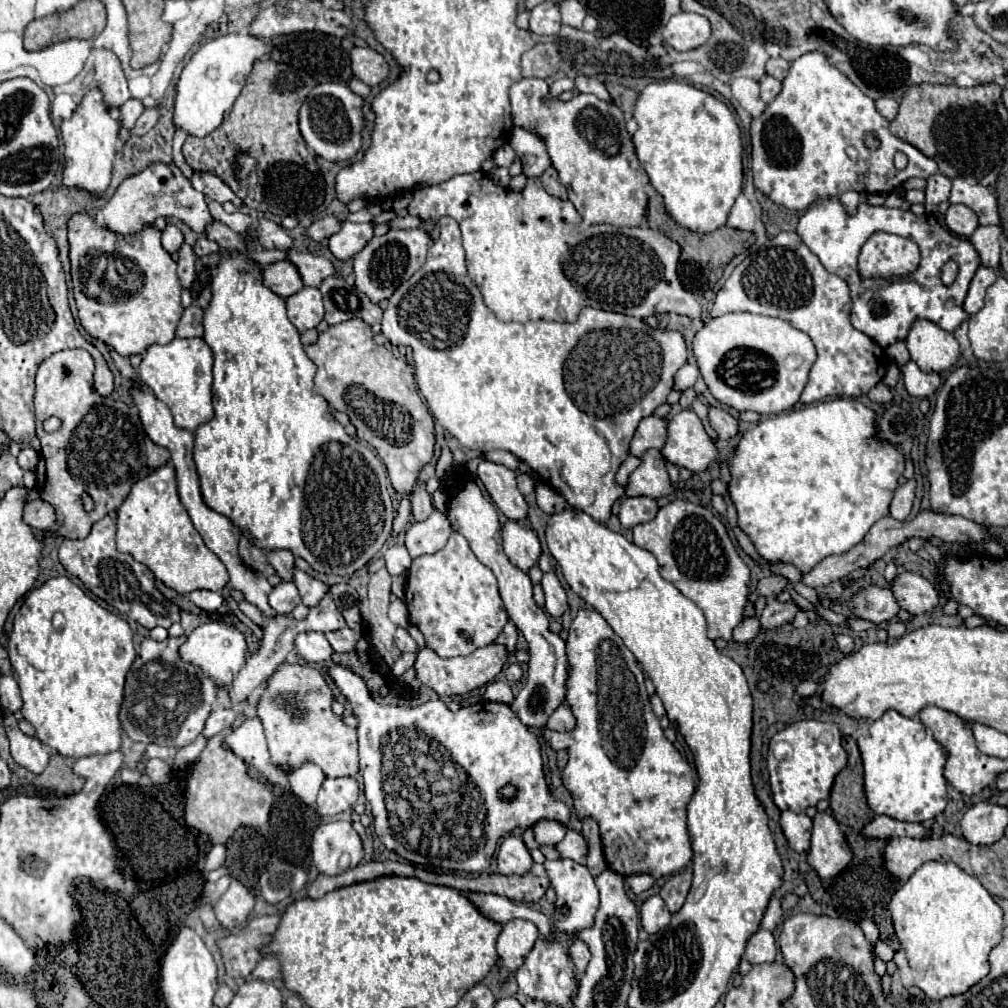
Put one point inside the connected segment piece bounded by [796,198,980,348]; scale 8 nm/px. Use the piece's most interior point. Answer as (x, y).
(883, 308)

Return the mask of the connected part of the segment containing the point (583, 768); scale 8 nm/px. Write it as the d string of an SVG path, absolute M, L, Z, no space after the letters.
M580 608L566 638L566 654L570 662L566 702L576 716L576 730L552 732L544 728L544 738L550 740L554 750L568 748L570 758L562 770L564 786L574 796L574 808L580 818L594 816L600 826L604 858L608 868L622 876L648 872L656 878L678 872L692 860L692 842L688 834L686 810L696 780L690 764L666 740L658 716L650 708L644 674L634 654L616 638L614 630L594 608Z

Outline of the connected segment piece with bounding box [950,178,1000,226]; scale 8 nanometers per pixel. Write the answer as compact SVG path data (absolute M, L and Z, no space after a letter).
M954 178L950 204L966 204L968 208L972 208L978 214L978 222L982 226L1000 224L996 196L982 184L972 184L966 178Z

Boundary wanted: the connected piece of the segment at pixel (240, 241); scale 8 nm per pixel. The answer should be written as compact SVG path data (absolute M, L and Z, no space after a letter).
M212 220L208 224L208 230L206 230L206 238L208 240L214 240L224 252L228 250L238 250L238 252L246 252L248 246L244 244L244 238L240 238L240 234L232 232L226 224L222 224L220 220Z

